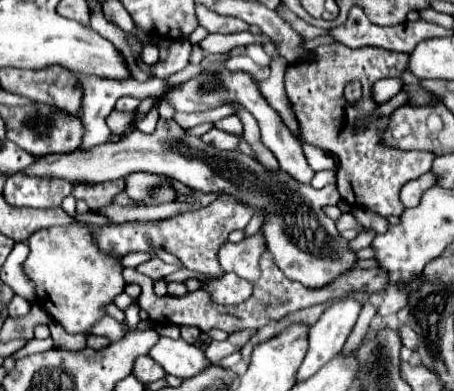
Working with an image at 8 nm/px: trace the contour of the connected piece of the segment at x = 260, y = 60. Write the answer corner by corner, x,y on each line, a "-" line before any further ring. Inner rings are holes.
249,44
245,46
245,50
247,50
247,56
253,58
257,64
269,64
269,56
265,54
261,44

